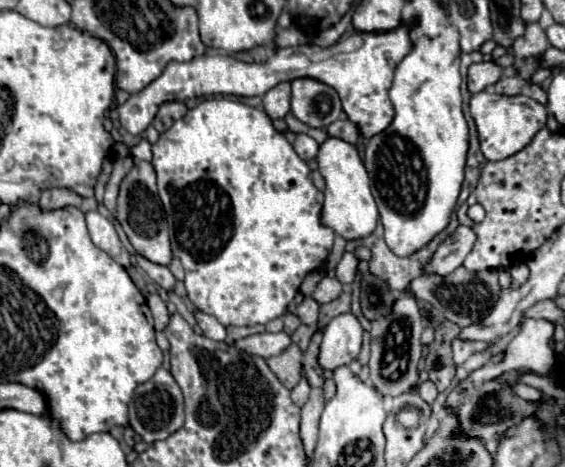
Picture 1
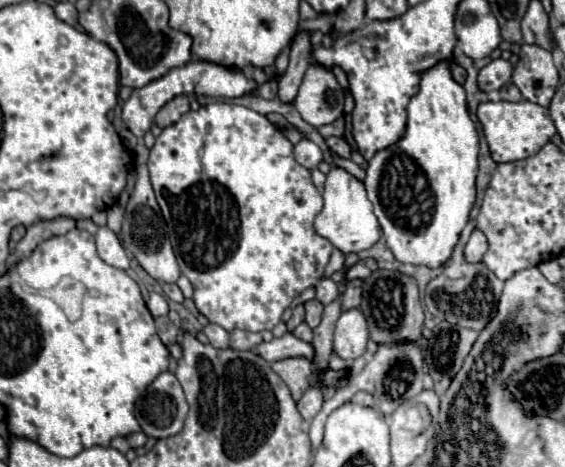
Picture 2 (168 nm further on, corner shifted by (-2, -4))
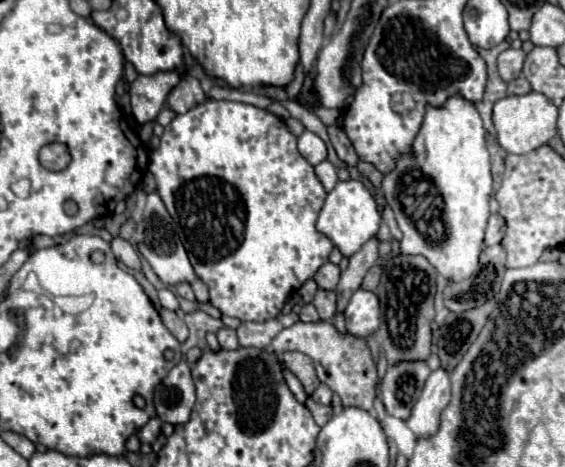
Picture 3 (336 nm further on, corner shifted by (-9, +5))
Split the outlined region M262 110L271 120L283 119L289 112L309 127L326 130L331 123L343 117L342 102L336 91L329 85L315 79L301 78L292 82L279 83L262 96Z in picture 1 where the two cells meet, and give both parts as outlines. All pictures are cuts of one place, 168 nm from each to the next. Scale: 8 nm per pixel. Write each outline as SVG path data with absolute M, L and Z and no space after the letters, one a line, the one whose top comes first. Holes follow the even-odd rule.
M307 77L295 79L290 85L290 112L305 125L326 130L343 117L340 97L329 85Z
M290 82L279 83L262 96L262 110L271 120L285 118L291 110Z

